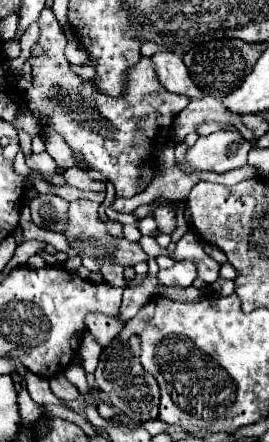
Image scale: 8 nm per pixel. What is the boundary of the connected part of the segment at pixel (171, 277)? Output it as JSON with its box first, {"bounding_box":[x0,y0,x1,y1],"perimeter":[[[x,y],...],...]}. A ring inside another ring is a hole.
{"bounding_box":[158,261,198,287],"perimeter":[[[178,261],[170,269],[160,269],[158,281],[168,287],[190,287],[198,277],[196,265],[192,261]]]}

